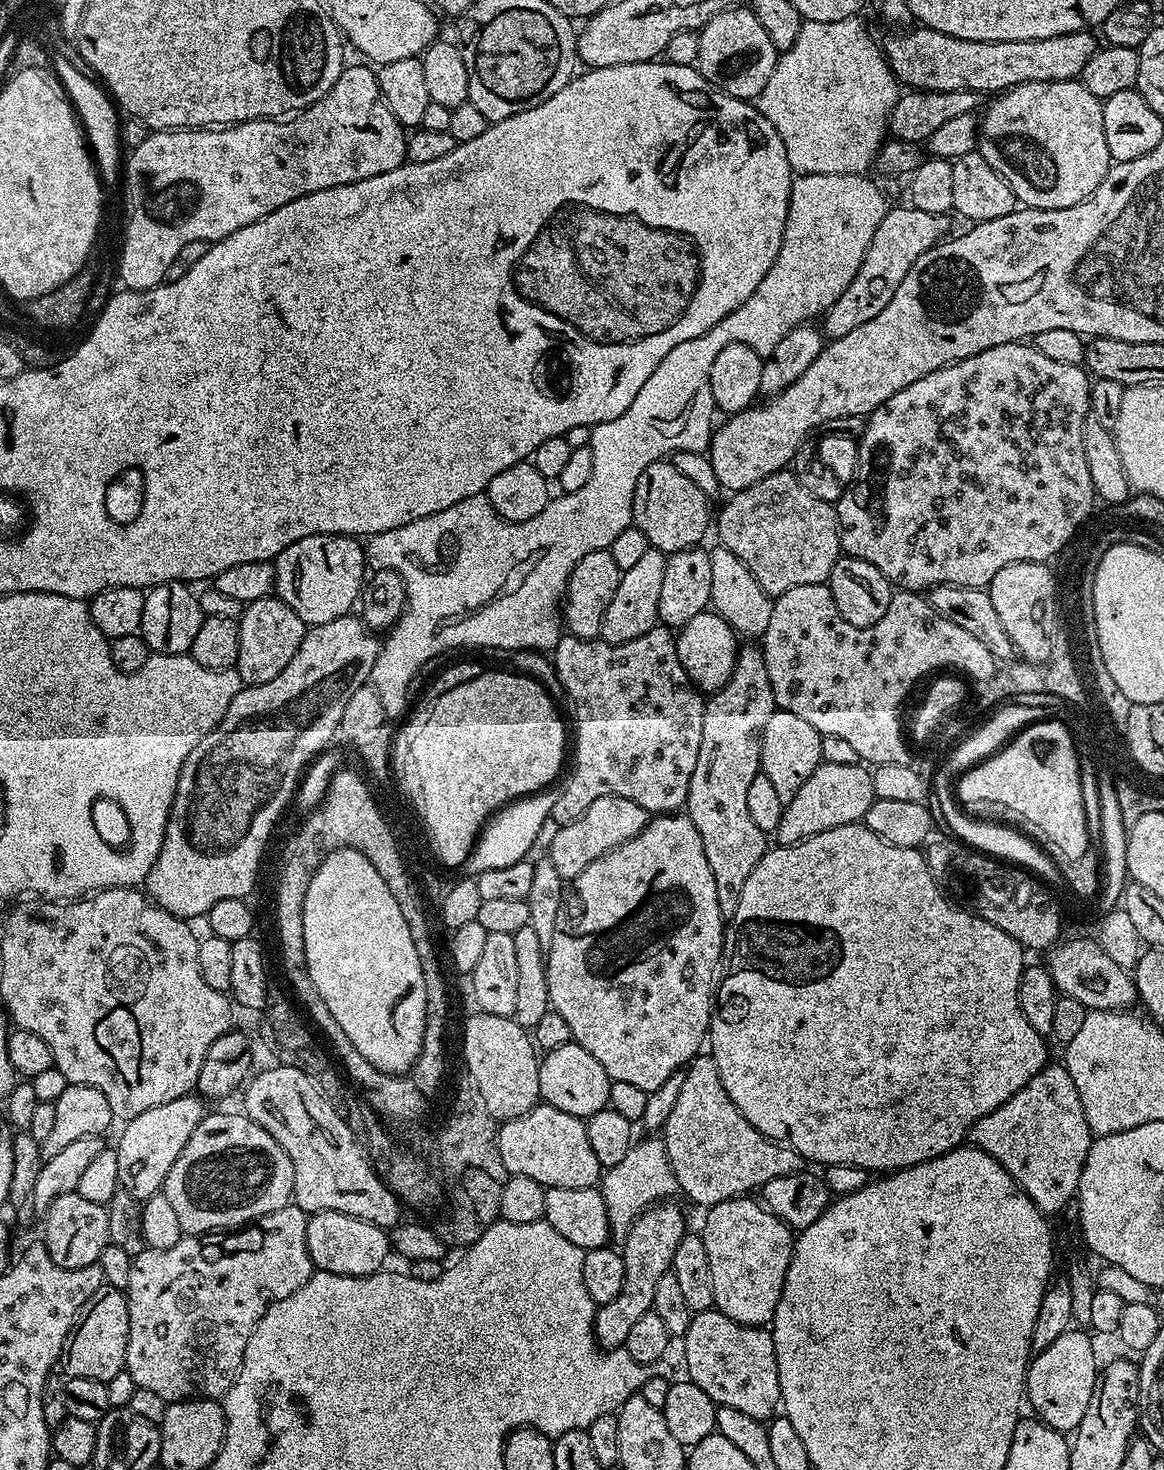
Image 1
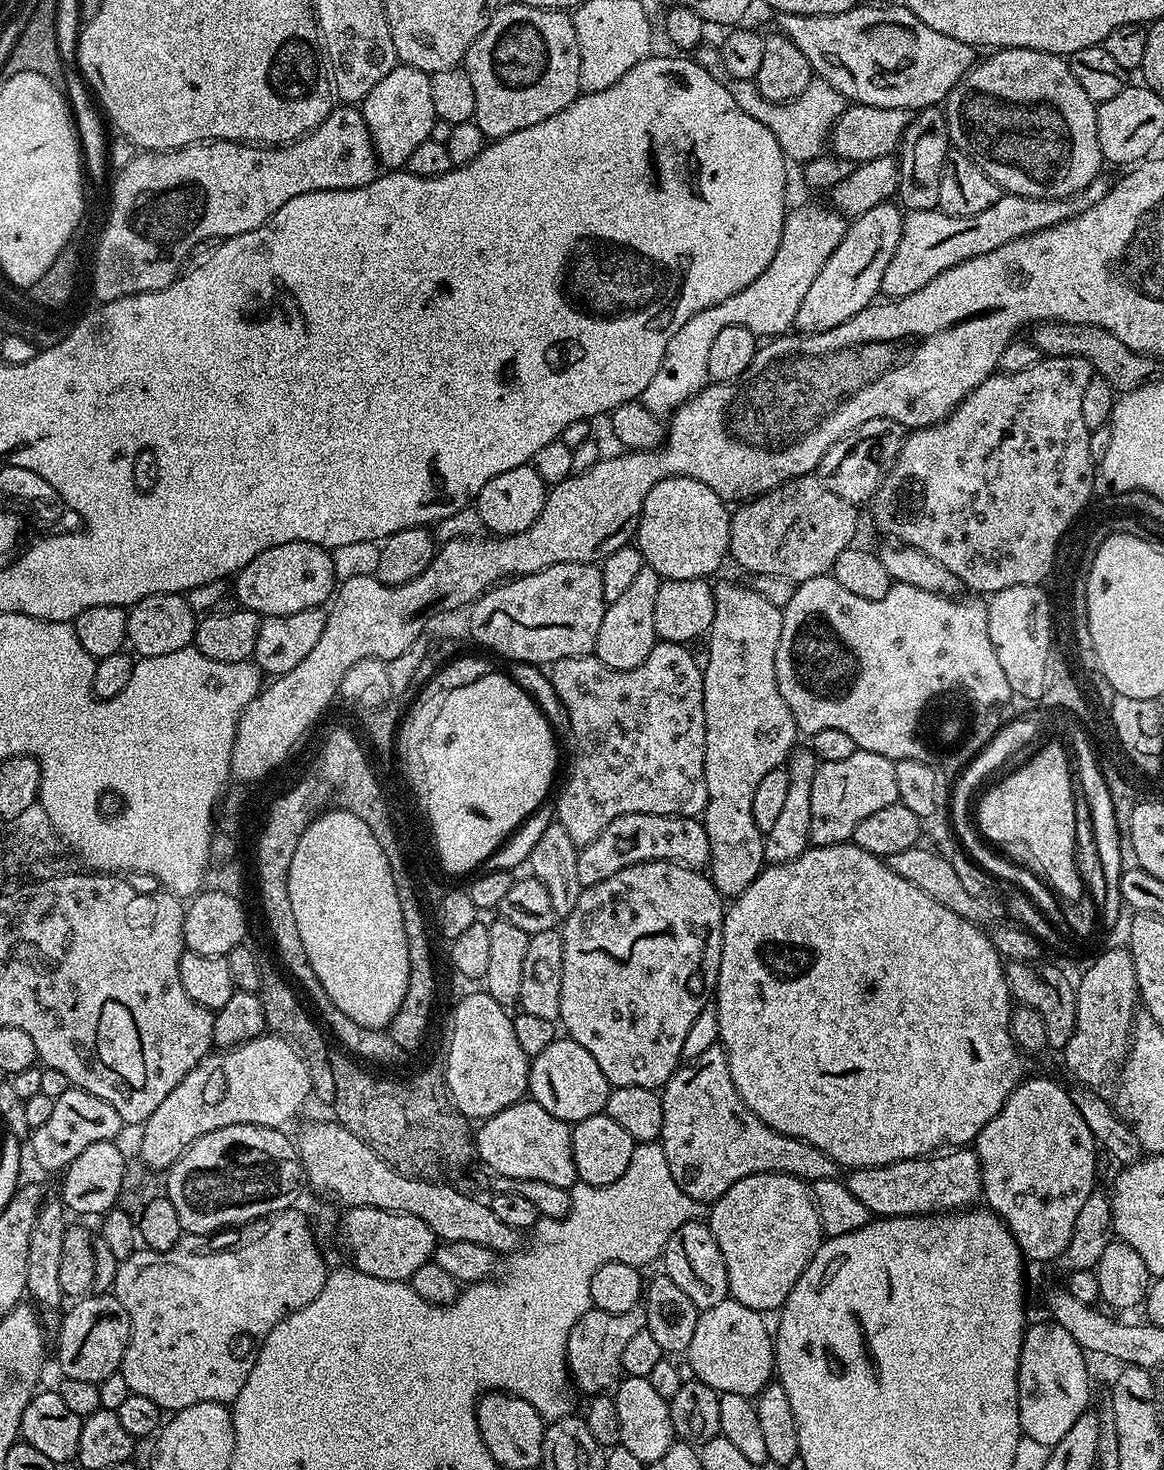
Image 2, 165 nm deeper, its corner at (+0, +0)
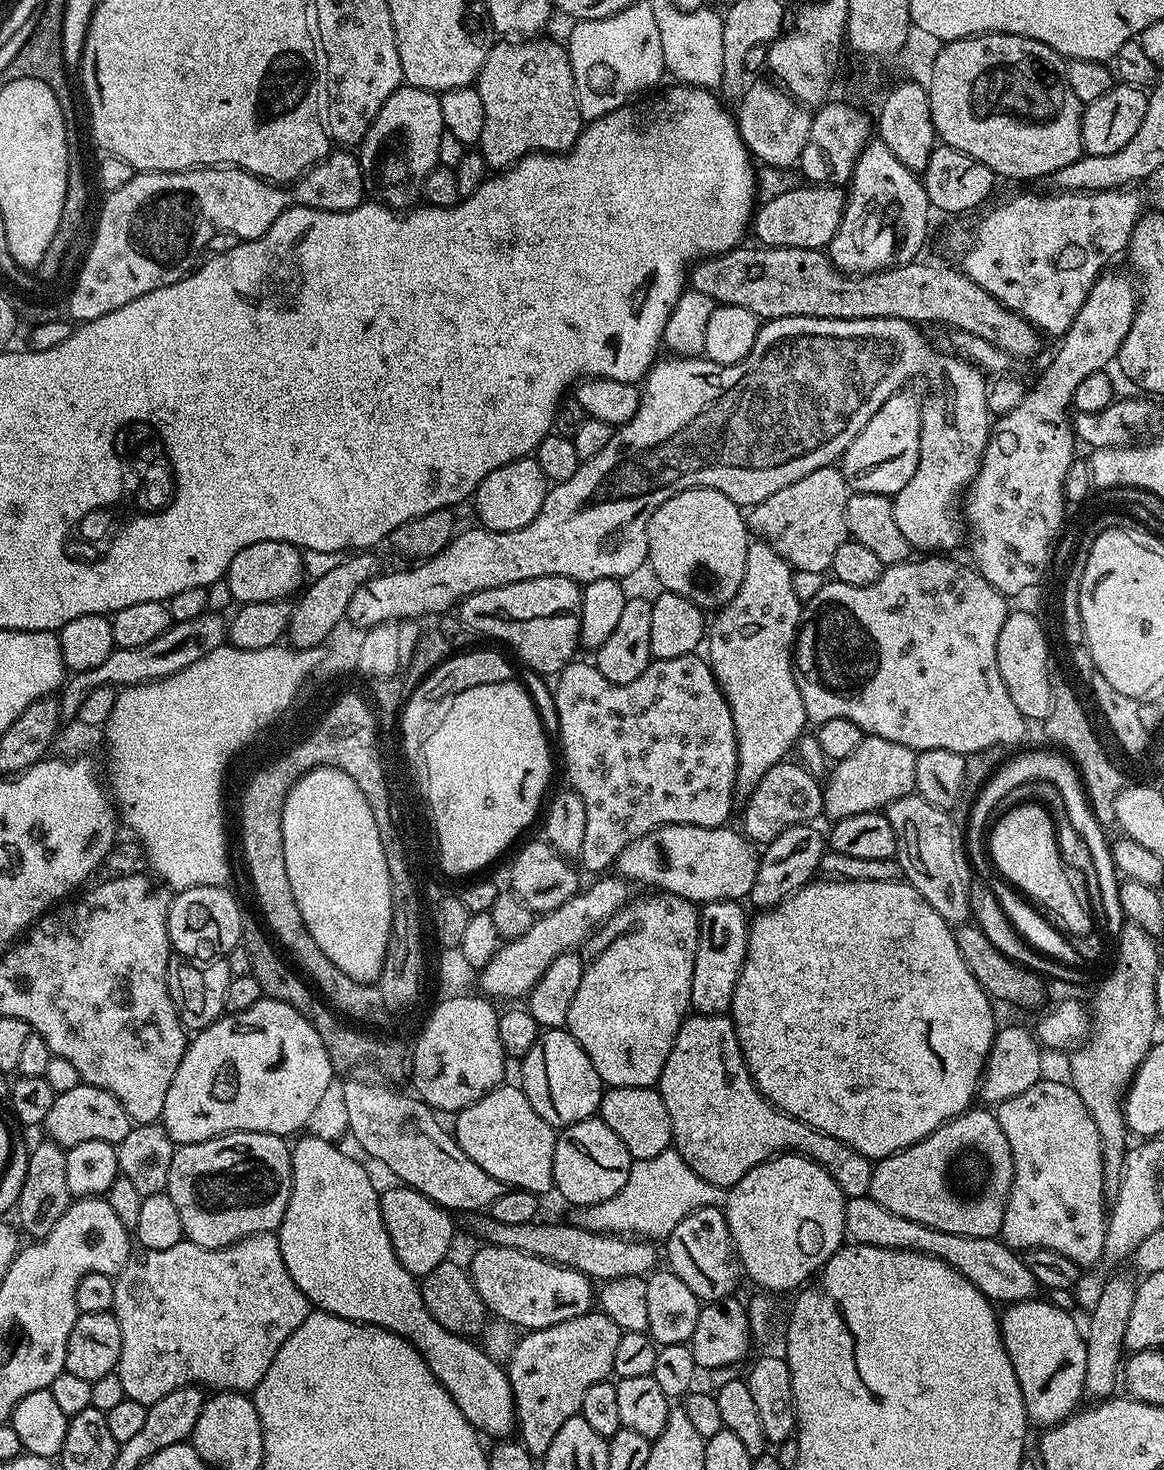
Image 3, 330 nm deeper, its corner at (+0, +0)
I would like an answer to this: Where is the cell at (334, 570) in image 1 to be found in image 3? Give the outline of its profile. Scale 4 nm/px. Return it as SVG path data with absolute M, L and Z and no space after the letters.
M277 540L254 542L254 546L238 550L238 554L234 554L230 562L226 577L235 603L241 605L275 600L287 601L291 592L299 593L306 580L301 553L301 549L295 548L293 544Z

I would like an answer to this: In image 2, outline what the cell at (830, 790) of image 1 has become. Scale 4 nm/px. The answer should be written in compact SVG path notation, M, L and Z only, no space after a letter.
M857 751L846 758L846 762L823 762L817 767L814 774L814 786L810 790L810 841L815 847L842 844L851 841L854 830L862 818L875 814L885 806L897 803L898 774L894 761L882 754Z

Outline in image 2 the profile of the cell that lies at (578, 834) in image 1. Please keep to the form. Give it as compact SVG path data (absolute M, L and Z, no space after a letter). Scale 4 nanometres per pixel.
M622 814L577 854L578 880L583 889L642 862L669 860L687 868L703 869L710 861L710 842L699 819L662 814Z

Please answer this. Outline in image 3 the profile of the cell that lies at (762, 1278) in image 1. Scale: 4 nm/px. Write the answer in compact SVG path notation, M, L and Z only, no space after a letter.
M781 1154L773 1156L772 1159L762 1162L753 1168L741 1178L738 1183L727 1189L728 1200L724 1203L722 1209L728 1229L732 1235L732 1242L736 1245L736 1257L740 1260L740 1266L745 1277L748 1276L757 1284L757 1289L767 1290L769 1293L777 1294L776 1292L788 1292L799 1289L801 1286L807 1285L823 1268L824 1263L837 1252L837 1250L845 1243L846 1233L844 1230L844 1202L845 1194L838 1186L838 1182L834 1182L834 1178L829 1174L822 1165L814 1162L809 1156L801 1156L799 1154Z

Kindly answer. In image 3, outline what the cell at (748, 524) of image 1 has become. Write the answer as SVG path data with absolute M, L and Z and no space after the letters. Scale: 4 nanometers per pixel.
M839 467L819 468L806 474L806 478L798 478L798 482L790 482L790 486L782 486L778 494L770 494L761 504L751 505L746 523L753 537L769 544L793 569L827 573L838 546L849 539L846 526L849 495L849 486Z

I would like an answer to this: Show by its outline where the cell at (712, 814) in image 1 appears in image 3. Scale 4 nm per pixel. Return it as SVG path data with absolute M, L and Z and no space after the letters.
M759 538L753 539L746 550L746 574L742 578L742 586L738 586L738 594L730 603L724 605L723 608L715 613L716 621L713 624L711 621L710 627L706 632L706 649L708 648L706 659L712 666L712 672L716 676L716 682L720 685L720 691L724 693L734 720L734 734L736 735L736 796L740 798L747 798L756 789L758 782L762 782L766 770L770 770L775 764L781 763L787 757L784 755L791 748L793 751L797 747L800 737L805 735L806 732L804 724L807 725L809 723L806 706L802 706L802 694L798 694L796 674L794 671L794 645L796 643L796 632L800 629L802 602L794 594L793 571L792 565L787 564L769 544L765 544Z

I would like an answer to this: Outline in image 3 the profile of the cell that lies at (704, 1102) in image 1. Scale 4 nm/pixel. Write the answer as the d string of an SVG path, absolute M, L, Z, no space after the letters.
M692 1014L685 1019L678 1030L678 1038L674 1038L674 1046L666 1058L666 1066L662 1066L658 1091L670 1114L672 1143L676 1152L690 1166L690 1170L694 1170L694 1174L706 1178L706 1182L714 1186L727 1190L754 1166L772 1159L773 1156L792 1153L809 1156L811 1160L822 1165L834 1178L834 1182L838 1182L845 1197L868 1195L873 1161L854 1150L854 1146L846 1146L838 1142L838 1138L830 1138L830 1134L822 1134L806 1122L787 1116L756 1089L752 1075L748 1073L748 1063L744 1061L731 1015Z

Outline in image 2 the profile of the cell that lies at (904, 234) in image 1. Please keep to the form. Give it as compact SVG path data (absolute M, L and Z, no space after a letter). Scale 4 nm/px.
M1097 178L1090 182L1090 186L1064 200L1035 200L1029 196L1002 194L998 202L994 202L990 210L982 210L982 214L951 216L939 210L908 212L904 218L898 250L894 250L894 258L890 258L886 274L882 274L880 291L888 298L914 294L914 290L920 290L926 282L930 282L930 278L942 274L942 270L950 270L950 266L958 266L958 262L966 262L978 254L988 254L990 250L998 250L998 246L1006 242L1029 236L1032 232L1041 232L1074 218L1079 212L1102 202L1109 187L1109 181Z

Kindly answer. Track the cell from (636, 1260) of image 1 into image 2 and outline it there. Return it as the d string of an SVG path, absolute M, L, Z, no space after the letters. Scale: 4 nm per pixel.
M643 1306L631 1308L622 1314L610 1314L606 1310L589 1307L588 1312L572 1324L570 1338L566 1342L566 1368L571 1383L587 1394L607 1393L621 1379L620 1363L625 1346L629 1344L630 1338L634 1338L634 1334L645 1331L645 1328L646 1310Z

